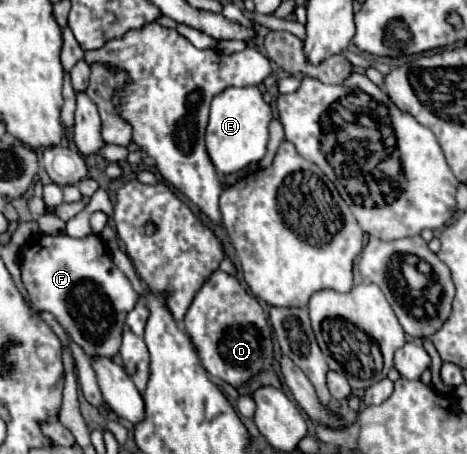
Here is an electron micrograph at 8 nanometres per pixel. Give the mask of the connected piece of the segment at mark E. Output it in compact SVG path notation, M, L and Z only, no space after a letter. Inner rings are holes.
M256 86L226 88L212 100L210 122L206 128L206 150L218 172L224 176L242 170L248 164L260 162L268 144L268 120L272 118L270 106L262 100Z

